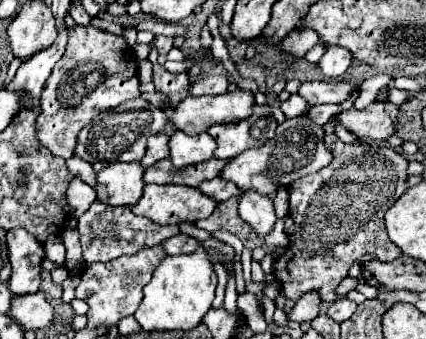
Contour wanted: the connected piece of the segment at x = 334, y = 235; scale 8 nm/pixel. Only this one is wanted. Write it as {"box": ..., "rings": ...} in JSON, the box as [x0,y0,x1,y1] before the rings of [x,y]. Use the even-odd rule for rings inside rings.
{"box":[274,120,408,311],"rings":[[[332,120],[323,126],[324,143],[334,155],[332,163],[296,179],[288,187],[296,239],[274,265],[274,277],[282,283],[282,291],[288,299],[286,311],[290,311],[296,299],[310,289],[316,289],[322,301],[336,301],[336,287],[358,259],[394,261],[400,257],[400,249],[396,249],[386,235],[384,213],[406,191],[408,161],[386,145],[346,145],[338,139],[334,128]]]}

